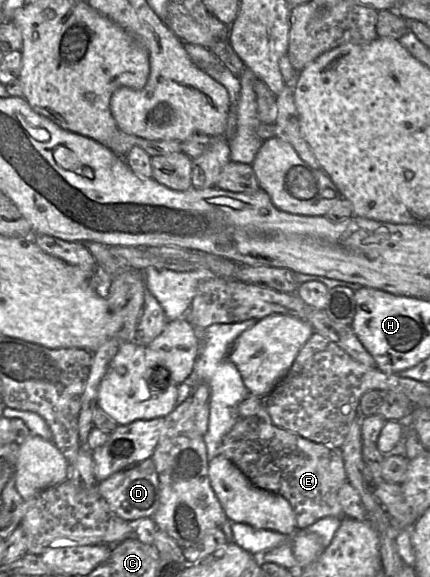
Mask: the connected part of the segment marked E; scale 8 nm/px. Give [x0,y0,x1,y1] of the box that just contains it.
[219,404,347,530]

